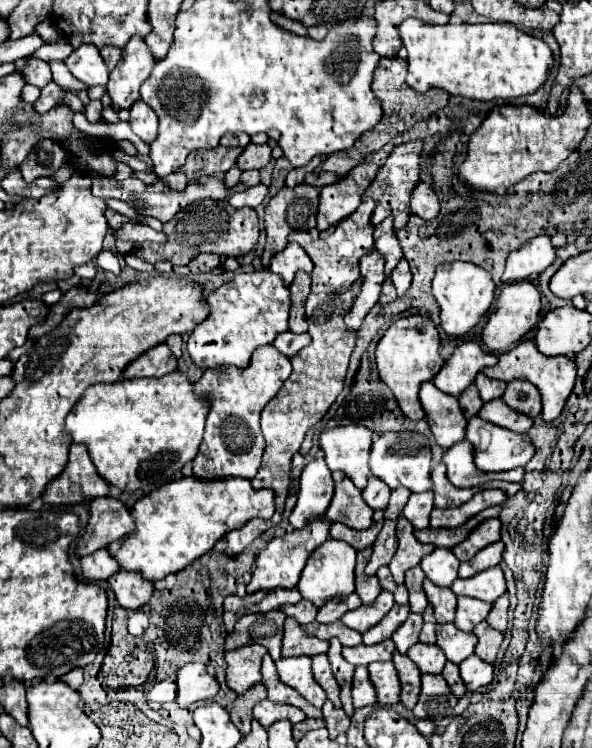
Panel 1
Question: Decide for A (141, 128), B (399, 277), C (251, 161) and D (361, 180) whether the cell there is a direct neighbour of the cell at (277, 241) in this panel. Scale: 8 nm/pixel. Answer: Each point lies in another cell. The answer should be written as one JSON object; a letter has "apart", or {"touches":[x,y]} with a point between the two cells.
{"A":"apart","B":"apart","C":"apart","D":{"touches":[317,208]}}

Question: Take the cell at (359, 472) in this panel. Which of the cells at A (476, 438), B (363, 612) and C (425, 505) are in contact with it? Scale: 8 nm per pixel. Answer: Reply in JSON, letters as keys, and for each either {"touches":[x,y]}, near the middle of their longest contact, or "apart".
{"A":"apart","B":"apart","C":"apart"}

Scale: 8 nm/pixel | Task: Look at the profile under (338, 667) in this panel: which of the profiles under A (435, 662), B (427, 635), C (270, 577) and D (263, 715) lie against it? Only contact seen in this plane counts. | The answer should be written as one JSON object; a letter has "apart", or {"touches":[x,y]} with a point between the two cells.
{"A":"apart","B":"apart","C":"apart","D":"apart"}

